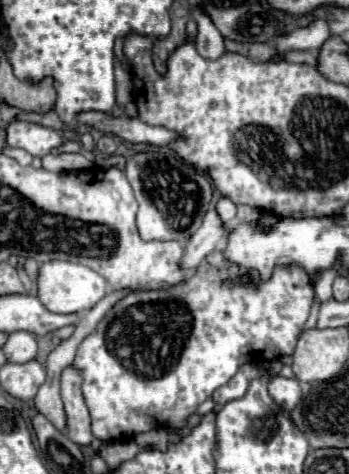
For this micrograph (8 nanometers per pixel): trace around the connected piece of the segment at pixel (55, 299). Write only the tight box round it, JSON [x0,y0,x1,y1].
[38,260,108,314]

